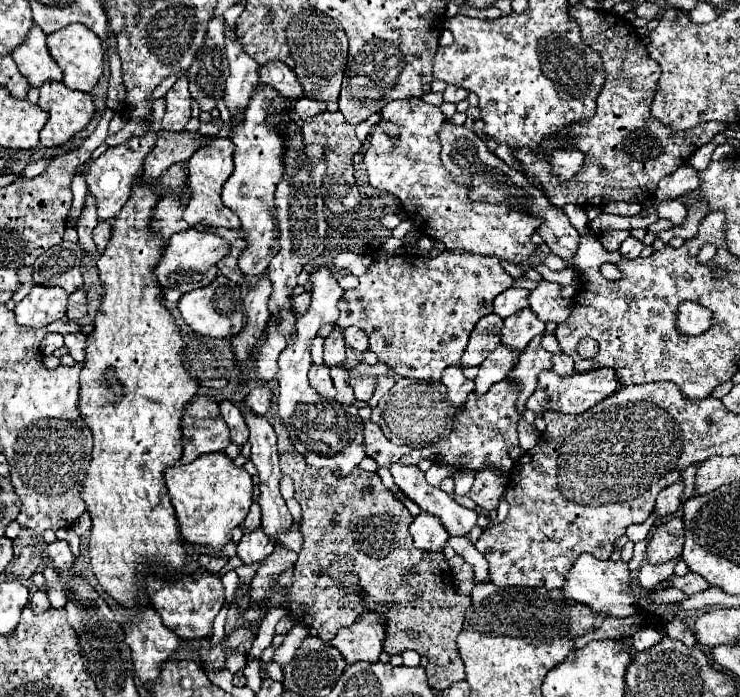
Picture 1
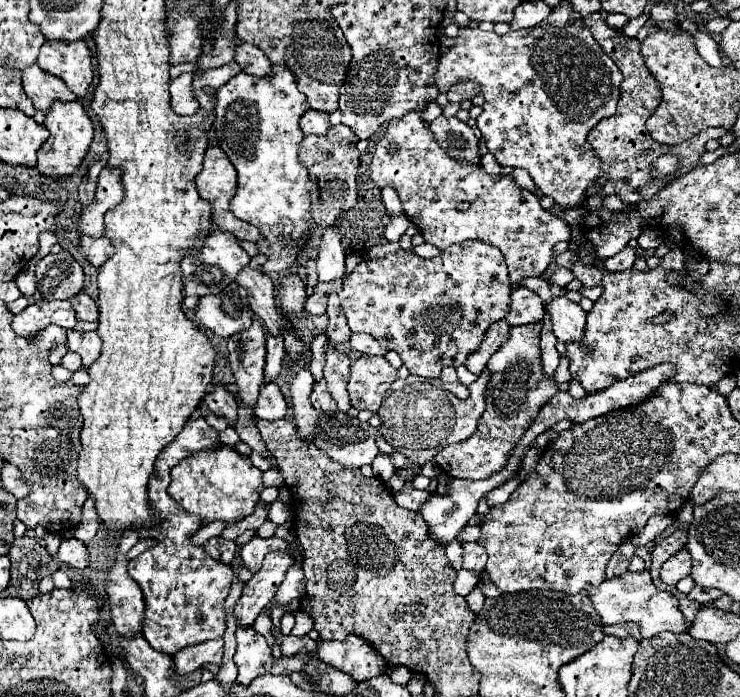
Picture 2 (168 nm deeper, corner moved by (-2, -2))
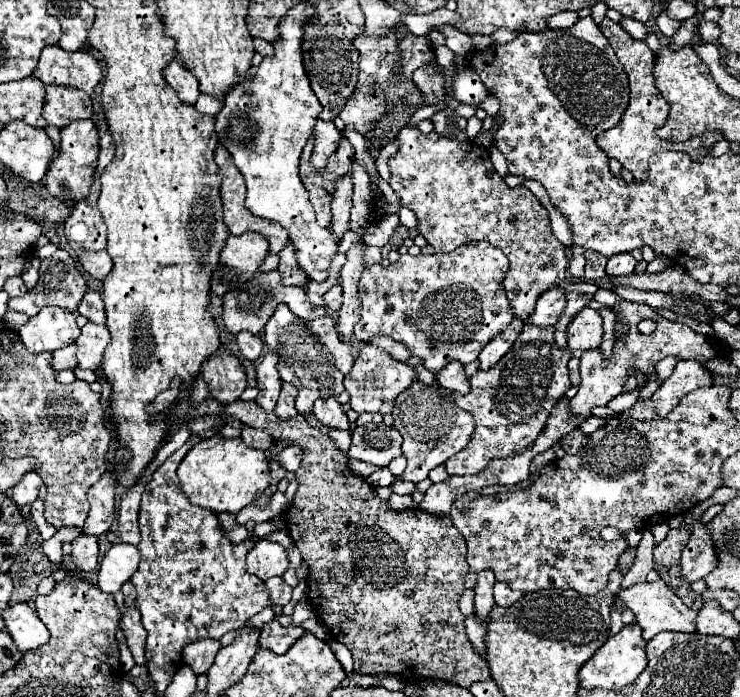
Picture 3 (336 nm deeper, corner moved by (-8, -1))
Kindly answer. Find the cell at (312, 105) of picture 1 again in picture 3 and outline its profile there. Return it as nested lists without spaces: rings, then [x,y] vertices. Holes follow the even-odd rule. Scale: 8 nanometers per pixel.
[[[317,119],[315,123],[315,131],[313,131],[313,139],[315,139],[315,149],[311,155],[311,161],[317,169],[325,167],[325,159],[337,149],[337,141],[339,141],[341,133],[337,131],[337,127],[333,125],[333,121],[323,121]]]

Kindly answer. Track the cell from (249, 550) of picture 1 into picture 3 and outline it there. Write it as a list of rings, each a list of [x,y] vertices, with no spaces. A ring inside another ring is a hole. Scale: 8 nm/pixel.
[[[257,539],[253,549],[247,553],[247,571],[257,575],[261,581],[269,577],[283,575],[289,567],[287,549],[279,543],[271,543],[267,539]]]

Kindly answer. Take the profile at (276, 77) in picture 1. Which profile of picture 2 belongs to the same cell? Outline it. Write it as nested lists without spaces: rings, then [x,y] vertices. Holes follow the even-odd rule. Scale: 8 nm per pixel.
[[[241,44],[235,52],[235,62],[243,72],[251,76],[267,76],[271,74],[271,62],[255,44]]]

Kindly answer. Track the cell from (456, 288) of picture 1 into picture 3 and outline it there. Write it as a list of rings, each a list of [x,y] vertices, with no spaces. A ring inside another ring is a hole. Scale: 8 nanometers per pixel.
[[[487,241],[467,243],[451,253],[417,257],[405,253],[387,267],[369,265],[357,285],[361,317],[355,337],[359,341],[375,335],[399,339],[431,373],[439,373],[451,361],[467,365],[513,319],[511,303],[501,287],[507,269],[505,253]]]

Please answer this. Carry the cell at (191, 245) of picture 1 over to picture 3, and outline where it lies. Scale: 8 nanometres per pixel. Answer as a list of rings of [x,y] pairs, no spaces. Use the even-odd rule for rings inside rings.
[[[243,233],[241,237],[229,235],[219,255],[219,265],[211,275],[211,293],[223,295],[233,287],[241,287],[253,277],[263,263],[269,245],[259,233]]]

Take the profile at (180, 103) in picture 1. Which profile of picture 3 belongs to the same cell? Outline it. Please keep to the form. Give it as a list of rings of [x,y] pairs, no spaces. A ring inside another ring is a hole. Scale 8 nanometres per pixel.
[[[171,61],[163,69],[163,77],[177,91],[177,95],[183,103],[195,105],[197,95],[199,95],[199,81],[189,69],[185,69],[179,61]]]

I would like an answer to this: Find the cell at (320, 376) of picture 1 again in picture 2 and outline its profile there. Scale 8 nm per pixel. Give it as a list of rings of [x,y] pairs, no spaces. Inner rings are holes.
[[[321,380],[319,384],[315,384],[315,388],[313,388],[313,394],[311,394],[311,404],[317,408],[317,410],[321,410],[321,412],[325,412],[325,414],[337,414],[337,404],[335,404],[335,400],[333,400],[333,396],[329,394],[329,390],[327,390],[327,386],[325,386],[325,380]]]

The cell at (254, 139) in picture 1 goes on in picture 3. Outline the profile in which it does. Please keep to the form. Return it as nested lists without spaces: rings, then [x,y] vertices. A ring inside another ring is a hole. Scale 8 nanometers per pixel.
[[[299,3],[281,21],[281,41],[277,41],[273,57],[259,63],[255,77],[237,83],[225,95],[225,105],[217,115],[219,143],[231,153],[233,163],[245,177],[247,199],[245,207],[255,217],[277,219],[289,231],[289,241],[295,247],[297,265],[313,281],[327,279],[327,269],[337,253],[337,239],[327,227],[317,223],[309,201],[309,191],[299,177],[299,157],[313,133],[315,121],[321,113],[321,103],[313,95],[301,57],[301,25],[315,15],[309,3]]]

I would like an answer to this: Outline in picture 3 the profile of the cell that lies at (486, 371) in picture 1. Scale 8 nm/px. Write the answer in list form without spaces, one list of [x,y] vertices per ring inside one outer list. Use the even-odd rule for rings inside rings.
[[[421,381],[413,383],[413,387],[407,387],[397,399],[395,399],[395,405],[393,405],[393,427],[401,433],[403,437],[403,455],[407,457],[407,469],[403,471],[403,475],[399,475],[397,479],[401,481],[413,481],[413,483],[419,483],[423,479],[427,479],[429,471],[441,463],[445,463],[451,455],[459,453],[461,449],[465,449],[465,445],[469,443],[471,435],[475,433],[475,419],[473,415],[469,415],[467,411],[463,411],[455,399],[453,399],[453,393],[445,387],[439,387],[439,385],[425,385]]]

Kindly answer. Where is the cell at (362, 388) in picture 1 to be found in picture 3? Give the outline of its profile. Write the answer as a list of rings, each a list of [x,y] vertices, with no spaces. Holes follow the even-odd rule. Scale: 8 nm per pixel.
[[[365,345],[359,353],[359,357],[353,363],[351,373],[345,377],[343,385],[347,389],[347,393],[351,395],[349,405],[357,411],[357,413],[367,413],[367,411],[377,411],[381,415],[391,413],[393,407],[393,399],[407,389],[411,383],[415,381],[415,371],[413,367],[395,361],[389,353],[373,347],[373,345]]]

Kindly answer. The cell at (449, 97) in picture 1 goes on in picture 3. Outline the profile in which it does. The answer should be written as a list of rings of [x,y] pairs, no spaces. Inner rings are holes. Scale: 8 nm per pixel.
[[[469,67],[459,69],[459,73],[453,79],[453,97],[459,103],[467,103],[467,105],[477,107],[487,95],[489,95],[487,87],[477,73],[469,71]]]

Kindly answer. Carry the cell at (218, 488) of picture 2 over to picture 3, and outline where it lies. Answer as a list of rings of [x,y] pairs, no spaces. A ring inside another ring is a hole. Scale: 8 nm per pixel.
[[[213,435],[197,443],[181,461],[177,477],[181,481],[181,491],[185,493],[189,503],[211,509],[213,513],[227,511],[233,515],[251,505],[253,499],[257,499],[271,483],[267,455],[263,451],[249,449],[241,437],[225,439],[221,435]]]

